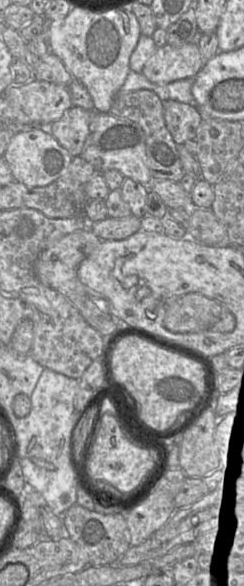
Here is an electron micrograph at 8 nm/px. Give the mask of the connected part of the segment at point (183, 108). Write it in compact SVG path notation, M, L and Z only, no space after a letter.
M175 100L163 101L163 116L177 145L183 145L187 140L195 138L202 121L202 114L197 106Z

